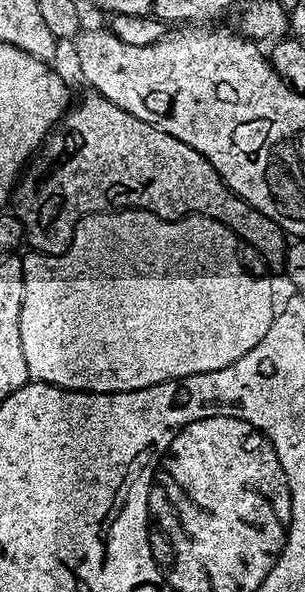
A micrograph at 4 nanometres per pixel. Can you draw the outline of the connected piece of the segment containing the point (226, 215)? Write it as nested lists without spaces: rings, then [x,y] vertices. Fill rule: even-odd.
[[[87,90],[80,98],[79,104],[72,103],[63,119],[71,124],[71,132],[83,132],[83,152],[75,152],[71,160],[63,160],[67,168],[51,180],[51,184],[43,184],[47,188],[47,196],[43,192],[31,192],[31,184],[27,184],[27,212],[31,208],[39,208],[35,216],[23,216],[19,221],[23,224],[23,234],[26,243],[32,244],[36,253],[45,256],[60,256],[69,247],[69,237],[75,230],[75,225],[85,216],[95,212],[112,210],[138,210],[151,212],[162,220],[181,220],[184,216],[207,216],[222,224],[233,226],[233,231],[240,241],[243,240],[255,252],[260,252],[271,264],[282,265],[289,247],[288,233],[283,231],[273,218],[261,214],[253,206],[239,199],[230,186],[217,174],[215,167],[209,163],[193,146],[165,134],[157,126],[149,122],[141,122],[141,118],[133,118],[125,110],[121,110],[113,102],[109,102],[100,92]]]

